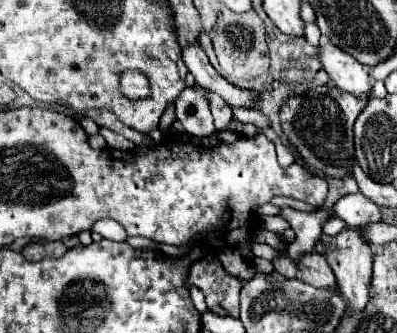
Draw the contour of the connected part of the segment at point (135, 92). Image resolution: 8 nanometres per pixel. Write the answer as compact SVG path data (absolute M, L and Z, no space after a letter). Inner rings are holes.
M125 72L121 76L121 92L131 98L143 98L149 92L145 76L141 72Z

